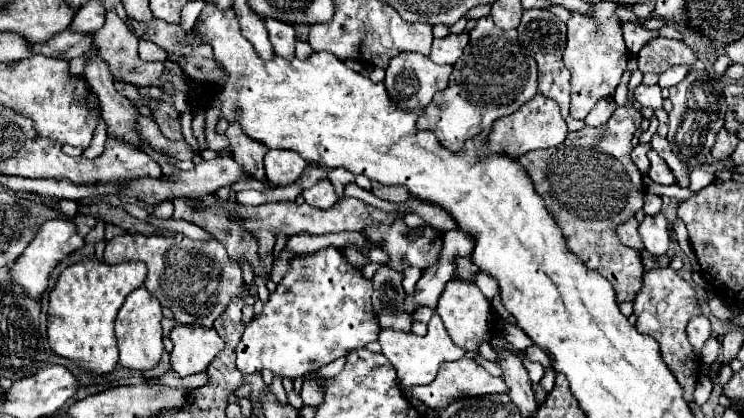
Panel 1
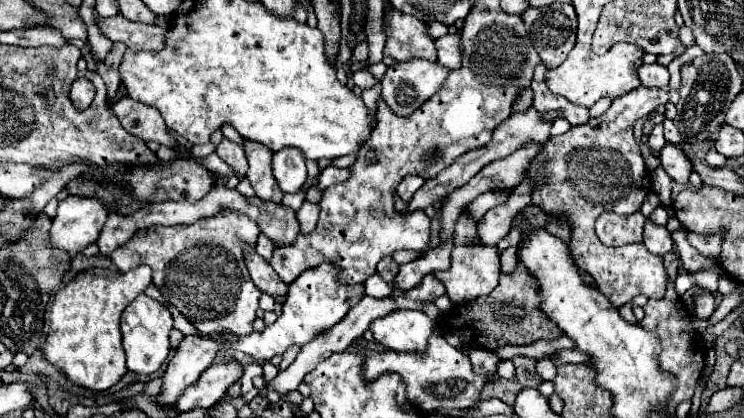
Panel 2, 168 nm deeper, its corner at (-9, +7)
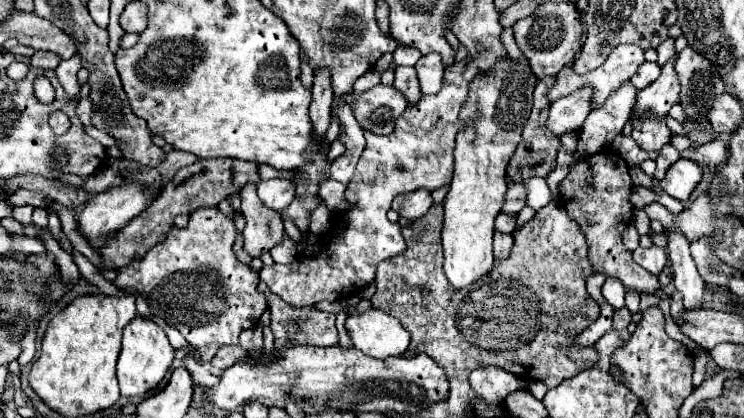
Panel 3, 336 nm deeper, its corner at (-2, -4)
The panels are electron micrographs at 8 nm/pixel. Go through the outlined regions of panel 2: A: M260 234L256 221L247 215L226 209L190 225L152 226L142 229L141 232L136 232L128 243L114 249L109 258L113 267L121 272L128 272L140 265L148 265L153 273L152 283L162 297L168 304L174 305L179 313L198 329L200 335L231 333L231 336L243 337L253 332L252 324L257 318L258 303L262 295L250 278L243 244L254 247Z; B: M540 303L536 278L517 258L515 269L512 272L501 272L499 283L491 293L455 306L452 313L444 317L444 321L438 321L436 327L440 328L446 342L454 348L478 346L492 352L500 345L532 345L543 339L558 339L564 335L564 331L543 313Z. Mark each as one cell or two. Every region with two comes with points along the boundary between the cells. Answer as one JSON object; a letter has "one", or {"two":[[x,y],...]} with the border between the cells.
{"A":"one","B":"one"}

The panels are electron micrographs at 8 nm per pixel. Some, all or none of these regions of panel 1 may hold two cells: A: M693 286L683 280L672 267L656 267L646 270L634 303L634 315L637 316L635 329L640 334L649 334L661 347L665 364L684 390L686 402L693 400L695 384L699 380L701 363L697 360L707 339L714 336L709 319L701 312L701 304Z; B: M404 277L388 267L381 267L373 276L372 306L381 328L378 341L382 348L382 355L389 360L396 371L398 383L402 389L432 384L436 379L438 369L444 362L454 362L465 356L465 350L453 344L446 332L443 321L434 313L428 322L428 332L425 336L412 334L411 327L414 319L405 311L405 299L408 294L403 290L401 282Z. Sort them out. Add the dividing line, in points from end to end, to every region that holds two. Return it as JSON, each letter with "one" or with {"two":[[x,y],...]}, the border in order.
{"A":{"two":[[702,315],[699,314],[693,317],[685,326],[687,341],[697,358]]},"B":{"two":[[381,329],[392,328],[394,330],[410,331]]}}

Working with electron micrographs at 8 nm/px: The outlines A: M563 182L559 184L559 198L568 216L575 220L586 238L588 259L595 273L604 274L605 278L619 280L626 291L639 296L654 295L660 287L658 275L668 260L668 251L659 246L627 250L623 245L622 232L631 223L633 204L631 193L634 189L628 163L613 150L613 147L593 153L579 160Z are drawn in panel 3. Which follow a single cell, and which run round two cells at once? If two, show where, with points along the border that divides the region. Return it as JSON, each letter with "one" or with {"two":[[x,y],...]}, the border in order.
{"A":{"two":[[632,251],[631,257],[637,263],[652,274],[657,275]]}}

